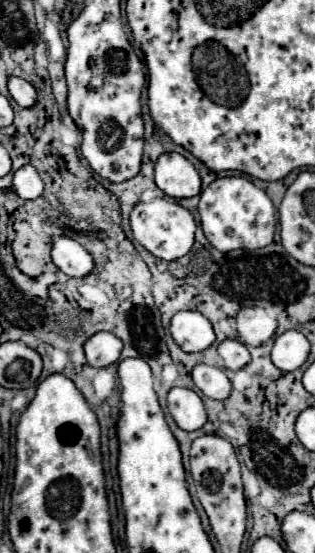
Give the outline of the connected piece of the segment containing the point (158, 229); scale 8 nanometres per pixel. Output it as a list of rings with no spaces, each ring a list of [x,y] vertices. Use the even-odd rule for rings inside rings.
[[[163,196],[163,198],[155,198],[149,204],[137,204],[133,208],[131,230],[133,230],[133,238],[145,250],[149,250],[153,256],[157,256],[161,260],[171,262],[171,260],[185,256],[191,250],[193,236],[195,236],[195,220],[187,208],[179,206],[173,198]]]

